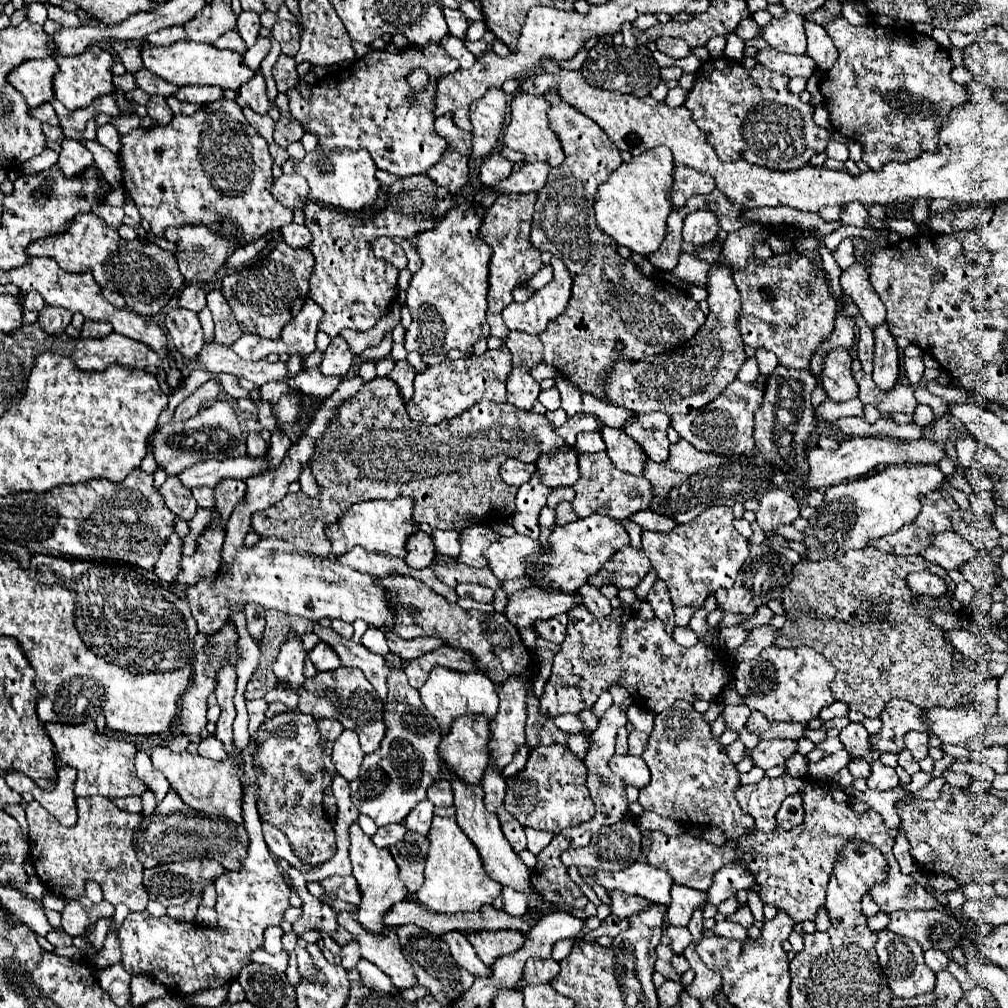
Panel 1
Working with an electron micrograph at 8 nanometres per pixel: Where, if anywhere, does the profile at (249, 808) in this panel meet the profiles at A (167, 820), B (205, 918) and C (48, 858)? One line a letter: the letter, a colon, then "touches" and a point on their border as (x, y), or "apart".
A: touches (246, 849)
B: touches (207, 924)
C: touches (138, 911)

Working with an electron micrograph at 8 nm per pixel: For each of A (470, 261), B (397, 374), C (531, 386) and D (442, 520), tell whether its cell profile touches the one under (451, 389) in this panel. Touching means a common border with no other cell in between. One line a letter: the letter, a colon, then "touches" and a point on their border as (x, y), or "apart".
A: touches (438, 363)
B: touches (413, 387)
C: touches (506, 384)
D: touches (448, 418)

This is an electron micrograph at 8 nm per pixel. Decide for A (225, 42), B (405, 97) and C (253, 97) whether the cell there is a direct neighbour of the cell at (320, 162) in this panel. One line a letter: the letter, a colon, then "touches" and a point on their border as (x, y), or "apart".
A: apart
B: touches (353, 150)
C: apart

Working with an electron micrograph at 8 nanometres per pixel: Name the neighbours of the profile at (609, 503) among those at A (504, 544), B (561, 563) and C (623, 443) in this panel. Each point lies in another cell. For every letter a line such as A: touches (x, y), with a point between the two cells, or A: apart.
A: apart
B: touches (603, 515)
C: touches (618, 468)

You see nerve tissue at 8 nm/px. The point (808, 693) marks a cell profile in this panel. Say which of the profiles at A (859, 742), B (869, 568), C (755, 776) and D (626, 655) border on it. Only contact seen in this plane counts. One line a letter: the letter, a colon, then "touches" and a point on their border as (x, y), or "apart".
A: apart
B: touches (820, 654)
C: apart
D: touches (731, 673)

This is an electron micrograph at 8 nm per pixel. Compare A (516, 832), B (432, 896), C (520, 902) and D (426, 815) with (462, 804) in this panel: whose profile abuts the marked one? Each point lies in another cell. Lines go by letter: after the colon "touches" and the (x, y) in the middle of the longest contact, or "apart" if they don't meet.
A: touches (504, 835)
B: touches (478, 853)
C: touches (520, 892)
D: apart

